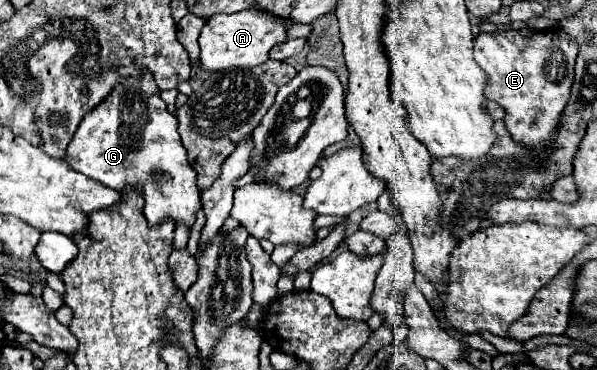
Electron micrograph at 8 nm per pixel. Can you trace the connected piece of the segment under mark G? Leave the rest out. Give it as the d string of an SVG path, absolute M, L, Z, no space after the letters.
M143 71L143 75L127 77L125 81L119 81L113 93L105 97L101 107L91 109L85 119L81 119L69 147L65 161L79 173L123 193L131 187L143 187L145 195L145 217L149 225L161 223L161 219L171 217L173 221L183 221L187 227L195 223L195 213L201 207L201 191L197 189L197 173L187 161L187 151L181 143L181 137L177 133L177 119L173 113L167 111L165 101L159 97L161 91L157 91L157 85L153 81L153 75L149 71Z

